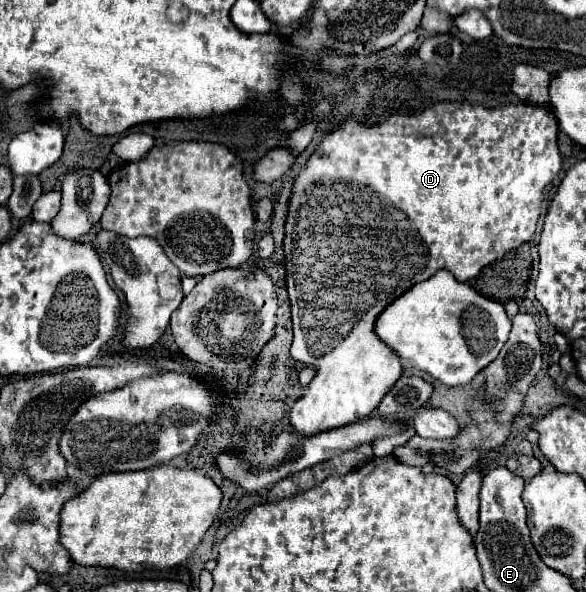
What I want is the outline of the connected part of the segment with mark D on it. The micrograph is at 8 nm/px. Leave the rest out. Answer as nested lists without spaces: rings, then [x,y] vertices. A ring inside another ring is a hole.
[[[418,91],[418,95],[414,95],[414,97],[410,99],[410,109],[404,109],[404,97],[400,99],[400,95],[398,95],[398,97],[392,97],[392,95],[390,95],[390,99],[388,99],[388,95],[386,95],[386,101],[382,103],[380,109],[374,111],[374,115],[370,115],[370,117],[356,117],[356,115],[352,115],[352,117],[342,119],[336,129],[332,129],[328,135],[322,137],[322,141],[318,143],[318,147],[314,149],[314,153],[310,155],[310,159],[306,161],[306,165],[304,165],[304,167],[300,169],[300,173],[294,177],[292,195],[290,195],[288,213],[286,213],[286,227],[284,227],[284,269],[286,269],[286,289],[288,289],[290,309],[292,309],[292,331],[294,331],[294,341],[292,341],[292,347],[290,347],[290,355],[292,355],[294,361],[304,363],[304,365],[316,369],[316,377],[314,377],[314,379],[310,381],[310,385],[306,387],[306,395],[294,405],[294,409],[292,409],[292,413],[290,413],[290,421],[292,421],[294,431],[298,431],[298,433],[302,433],[302,435],[314,435],[314,433],[320,433],[320,431],[328,431],[328,429],[336,429],[336,427],[348,425],[348,423],[352,423],[352,421],[356,421],[356,419],[368,417],[368,415],[378,407],[378,403],[380,403],[382,397],[388,393],[388,389],[394,385],[394,381],[400,379],[400,375],[402,375],[402,365],[400,365],[398,355],[396,355],[388,345],[384,345],[384,341],[380,341],[380,339],[376,337],[376,333],[374,333],[376,317],[378,317],[396,297],[400,297],[402,293],[406,293],[412,285],[430,279],[438,269],[446,269],[446,271],[450,271],[450,273],[456,277],[456,281],[466,283],[466,281],[470,281],[472,277],[476,277],[476,275],[482,271],[482,267],[494,263],[496,259],[502,259],[510,249],[516,249],[516,247],[520,247],[522,243],[530,241],[532,235],[534,235],[534,231],[536,231],[540,211],[542,211],[542,193],[544,193],[546,185],[552,183],[552,179],[554,179],[554,177],[560,173],[560,169],[562,169],[562,157],[560,157],[558,145],[556,145],[558,121],[556,121],[556,117],[554,117],[554,113],[550,111],[550,107],[536,107],[536,105],[520,103],[520,105],[504,105],[504,107],[498,107],[498,109],[488,109],[488,107],[482,107],[482,105],[472,105],[472,103],[468,103],[468,101],[426,101],[426,99],[438,99],[438,97],[432,97],[432,93],[428,93],[428,91],[424,91],[424,93]]]

